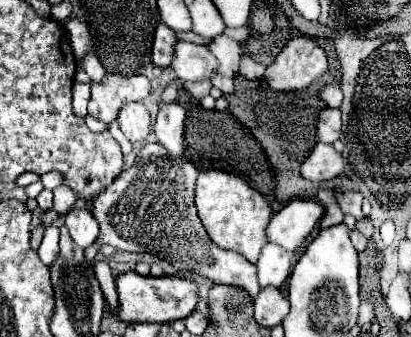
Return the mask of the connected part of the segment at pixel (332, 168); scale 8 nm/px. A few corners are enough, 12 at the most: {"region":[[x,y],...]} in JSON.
{"region":[[317,143],[301,163],[309,181],[329,181],[345,161],[331,145]]}

